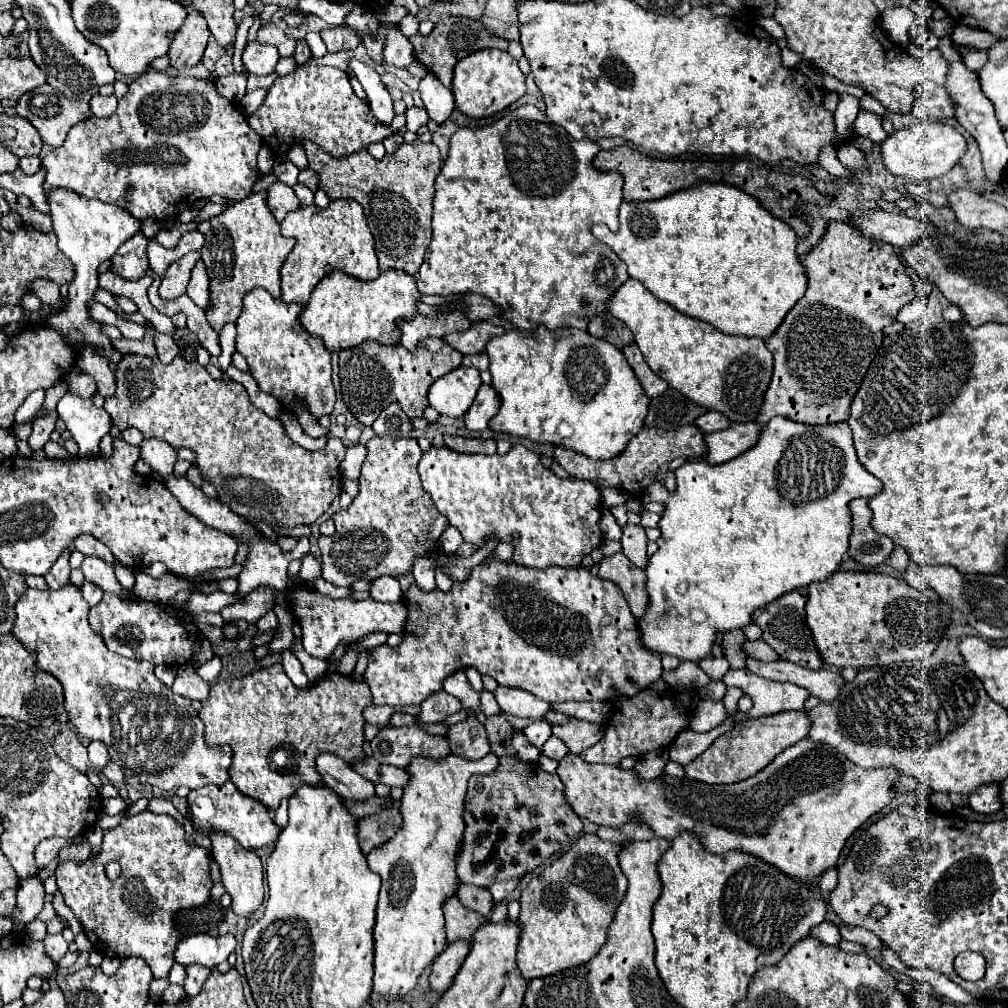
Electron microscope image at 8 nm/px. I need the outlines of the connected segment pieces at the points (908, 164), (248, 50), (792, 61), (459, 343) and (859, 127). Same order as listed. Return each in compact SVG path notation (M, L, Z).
M915 120L911 126L895 132L881 144L881 156L885 168L895 174L903 176L911 182L931 180L947 174L961 158L967 154L967 140L949 124L931 122L931 120Z
M251 42L243 50L243 64L245 68L255 74L255 76L267 76L275 70L279 62L279 52L271 44L261 44L261 42Z
M783 48L781 58L783 58L783 64L785 64L787 68L797 68L797 66L803 62L803 58L799 56L799 52L793 52L791 48Z
M473 322L469 330L453 332L445 338L445 342L449 342L461 354L479 354L485 350L485 344L493 336L501 336L501 334L505 334L503 326L491 322Z
M859 112L855 120L855 132L863 138L869 138L875 144L881 144L887 138L887 132L881 128L881 118L869 112Z

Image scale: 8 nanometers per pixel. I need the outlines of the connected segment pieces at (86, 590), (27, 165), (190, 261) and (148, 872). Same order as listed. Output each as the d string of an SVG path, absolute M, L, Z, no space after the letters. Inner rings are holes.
M85 580L85 582L83 582L83 586L81 586L81 592L83 592L83 598L85 598L91 606L95 606L97 602L101 602L103 590L101 590L97 584L93 584L93 582Z
M33 156L33 158L21 158L21 160L19 160L19 168L21 168L27 176L35 174L35 172L39 170L39 166L41 166L41 162L39 162L37 156Z
M189 252L167 268L167 272L161 280L161 286L159 286L161 298L173 300L173 298L179 298L185 294L185 288L191 280L191 268L195 268L199 258L201 258L201 252Z
M143 810L121 820L119 826L105 830L103 844L93 858L85 862L59 862L55 876L65 904L73 910L75 918L83 926L85 936L91 940L93 948L99 954L119 960L127 956L139 956L149 964L153 978L167 978L171 966L175 964L175 944L183 938L183 934L175 926L175 916L185 908L195 908L209 902L213 888L209 866L209 850L203 846L191 846L185 838L183 826L173 816L157 816L149 810ZM109 862L117 862L121 866L121 876L117 880L109 880L105 876L105 866Z

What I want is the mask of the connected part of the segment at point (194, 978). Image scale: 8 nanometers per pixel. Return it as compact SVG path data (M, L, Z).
M187 966L187 978L185 978L185 992L187 996L197 996L207 980L207 976L211 974L209 968L203 966Z

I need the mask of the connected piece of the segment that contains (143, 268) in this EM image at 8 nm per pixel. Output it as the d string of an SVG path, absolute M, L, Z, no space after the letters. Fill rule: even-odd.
M139 230L111 258L111 262L113 262L111 272L119 274L125 280L139 280L141 276L145 276L149 270L149 262L147 262L147 244L149 242L151 240L145 238L143 232Z

